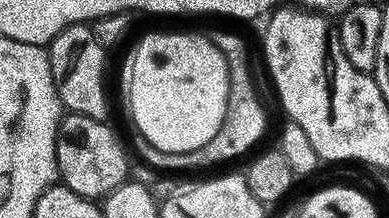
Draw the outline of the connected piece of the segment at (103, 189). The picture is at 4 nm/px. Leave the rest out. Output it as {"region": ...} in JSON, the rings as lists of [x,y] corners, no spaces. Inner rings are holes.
{"region":[[[65,114],[57,127],[57,174],[60,183],[75,190],[75,194],[83,194],[88,200],[100,201],[130,179],[125,148],[109,126],[103,120]]]}

